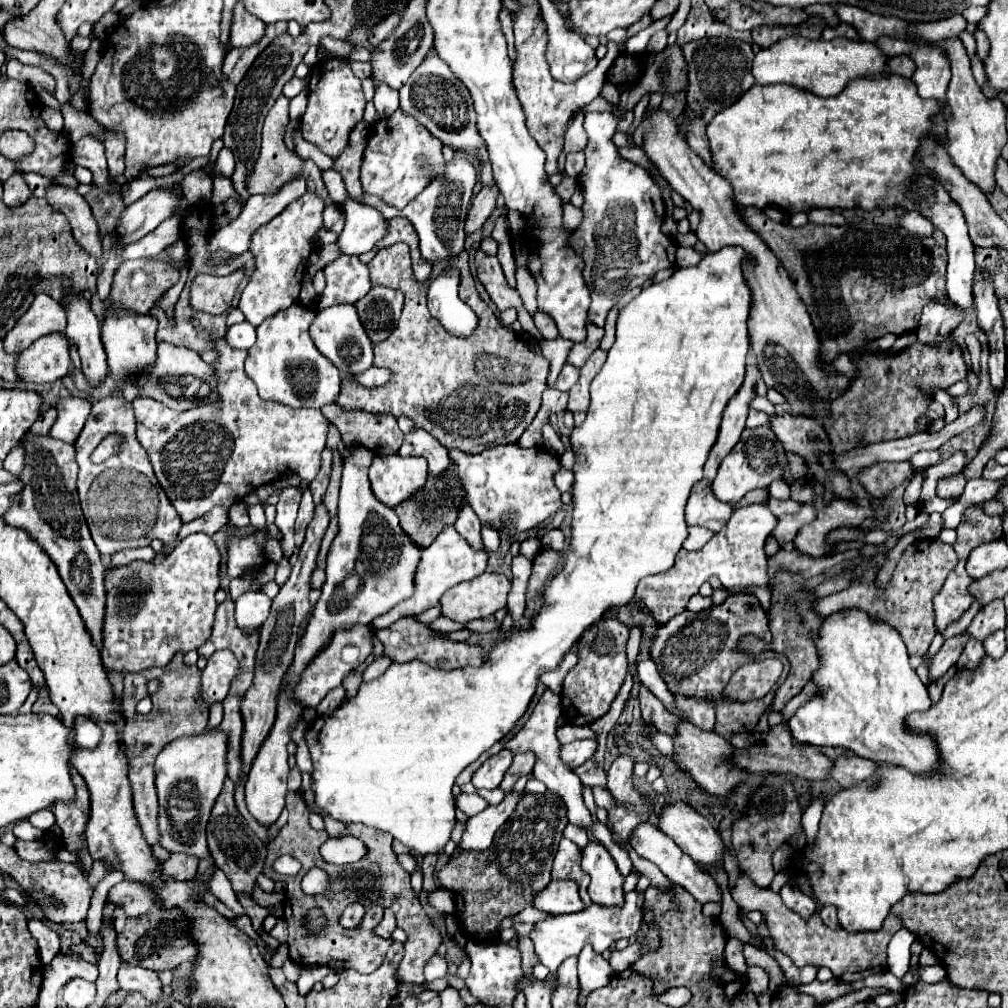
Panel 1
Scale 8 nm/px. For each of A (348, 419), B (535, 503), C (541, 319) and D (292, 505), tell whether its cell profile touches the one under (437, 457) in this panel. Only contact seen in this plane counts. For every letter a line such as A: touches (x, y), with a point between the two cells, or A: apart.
A: touches (402, 443)
B: touches (449, 457)
C: apart
D: apart

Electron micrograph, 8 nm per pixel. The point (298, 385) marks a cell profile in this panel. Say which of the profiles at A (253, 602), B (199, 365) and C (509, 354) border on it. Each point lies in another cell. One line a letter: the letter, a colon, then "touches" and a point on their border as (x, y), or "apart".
A: apart
B: apart
C: touches (339, 388)

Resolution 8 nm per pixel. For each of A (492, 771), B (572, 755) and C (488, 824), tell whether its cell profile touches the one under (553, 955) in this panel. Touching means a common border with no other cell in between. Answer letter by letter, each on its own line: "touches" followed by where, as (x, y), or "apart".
A: apart
B: apart
C: apart

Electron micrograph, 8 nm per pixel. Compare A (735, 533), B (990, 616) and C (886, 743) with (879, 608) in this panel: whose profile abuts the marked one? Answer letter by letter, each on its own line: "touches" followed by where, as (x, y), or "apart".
A: apart
B: apart
C: touches (877, 622)

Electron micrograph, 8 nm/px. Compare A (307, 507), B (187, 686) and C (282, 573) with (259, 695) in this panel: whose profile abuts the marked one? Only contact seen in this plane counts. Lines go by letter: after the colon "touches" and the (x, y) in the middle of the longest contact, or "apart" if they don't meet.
A: touches (307, 525)
B: apart
C: touches (288, 577)

